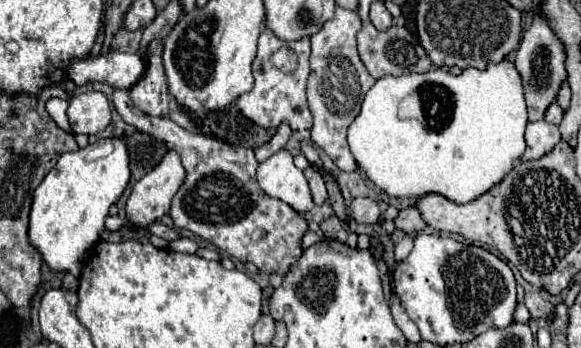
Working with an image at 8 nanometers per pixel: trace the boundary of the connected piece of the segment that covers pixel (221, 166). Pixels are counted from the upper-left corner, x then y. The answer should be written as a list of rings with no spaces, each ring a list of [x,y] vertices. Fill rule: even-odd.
[[[115,90],[113,104],[127,124],[133,124],[137,130],[147,132],[157,140],[165,140],[167,146],[181,156],[187,176],[173,196],[169,212],[177,228],[193,232],[205,242],[217,246],[221,252],[241,262],[251,262],[267,274],[277,272],[283,276],[289,266],[297,262],[301,256],[299,240],[307,232],[307,222],[285,202],[269,198],[257,186],[255,170],[259,162],[255,160],[251,148],[229,146],[221,140],[189,132],[167,118],[153,118],[149,114],[143,114],[137,106],[133,106],[127,90]],[[259,228],[265,232],[265,236],[253,240],[253,234]]]

